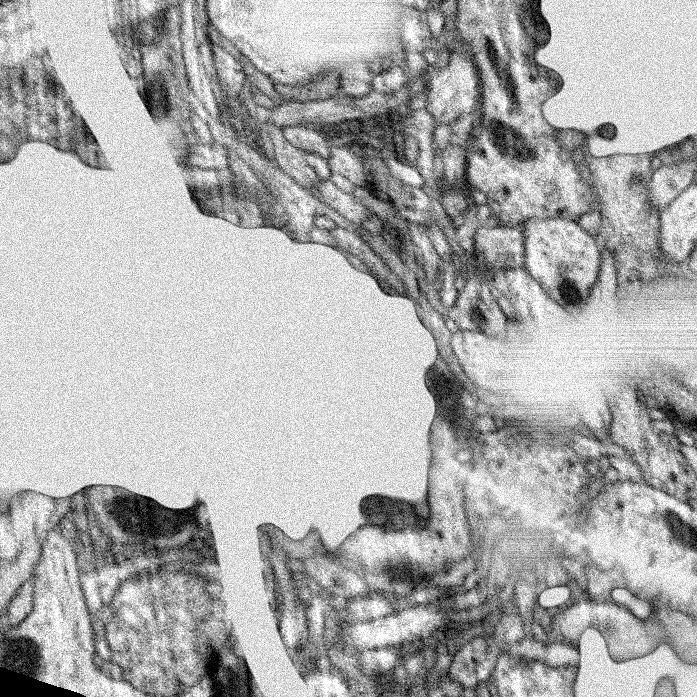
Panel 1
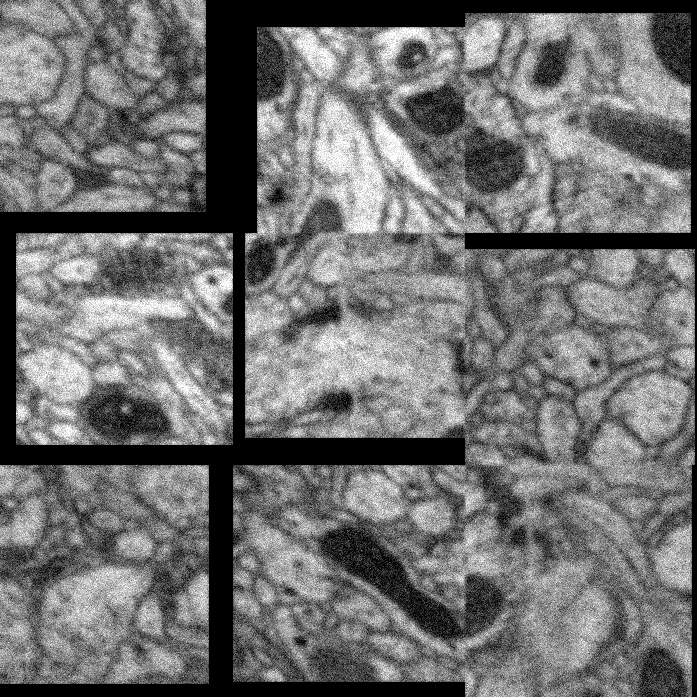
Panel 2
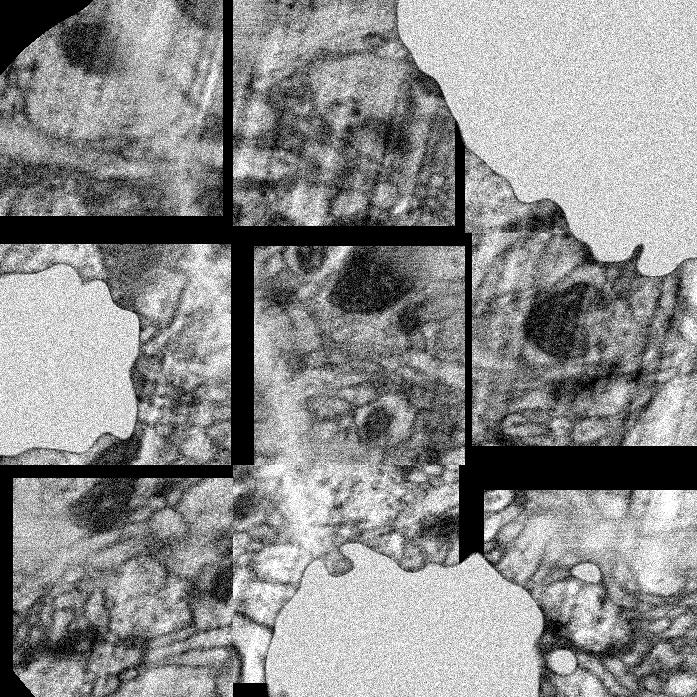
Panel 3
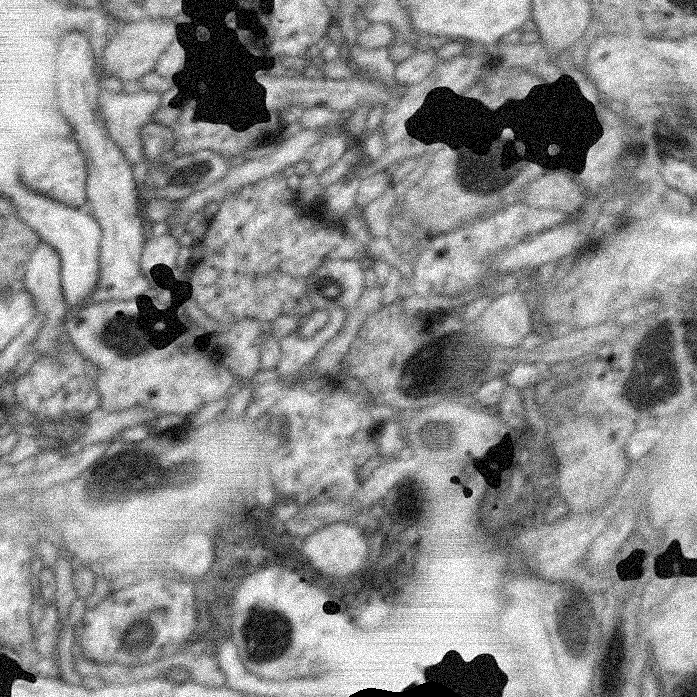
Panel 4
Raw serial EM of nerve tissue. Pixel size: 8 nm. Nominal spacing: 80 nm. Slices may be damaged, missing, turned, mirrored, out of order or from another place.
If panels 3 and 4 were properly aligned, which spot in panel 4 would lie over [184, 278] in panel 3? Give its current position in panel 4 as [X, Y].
[358, 523]

